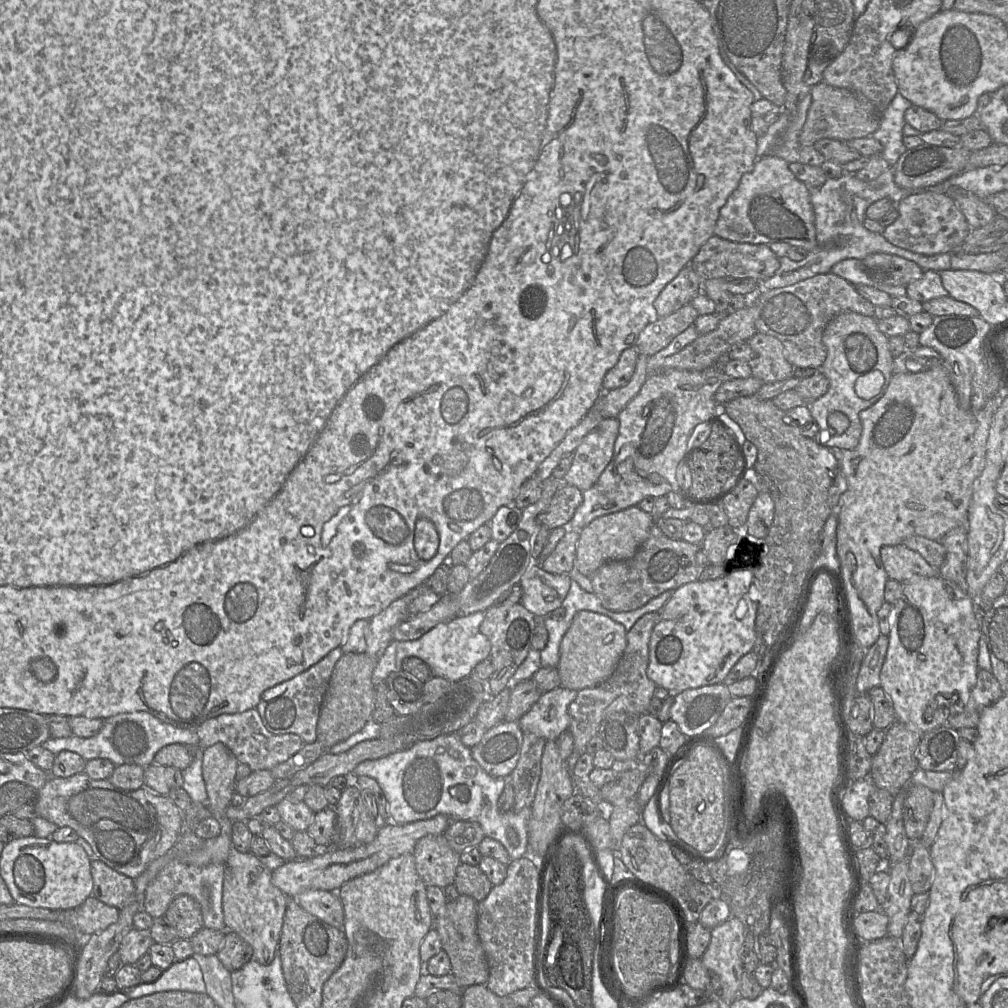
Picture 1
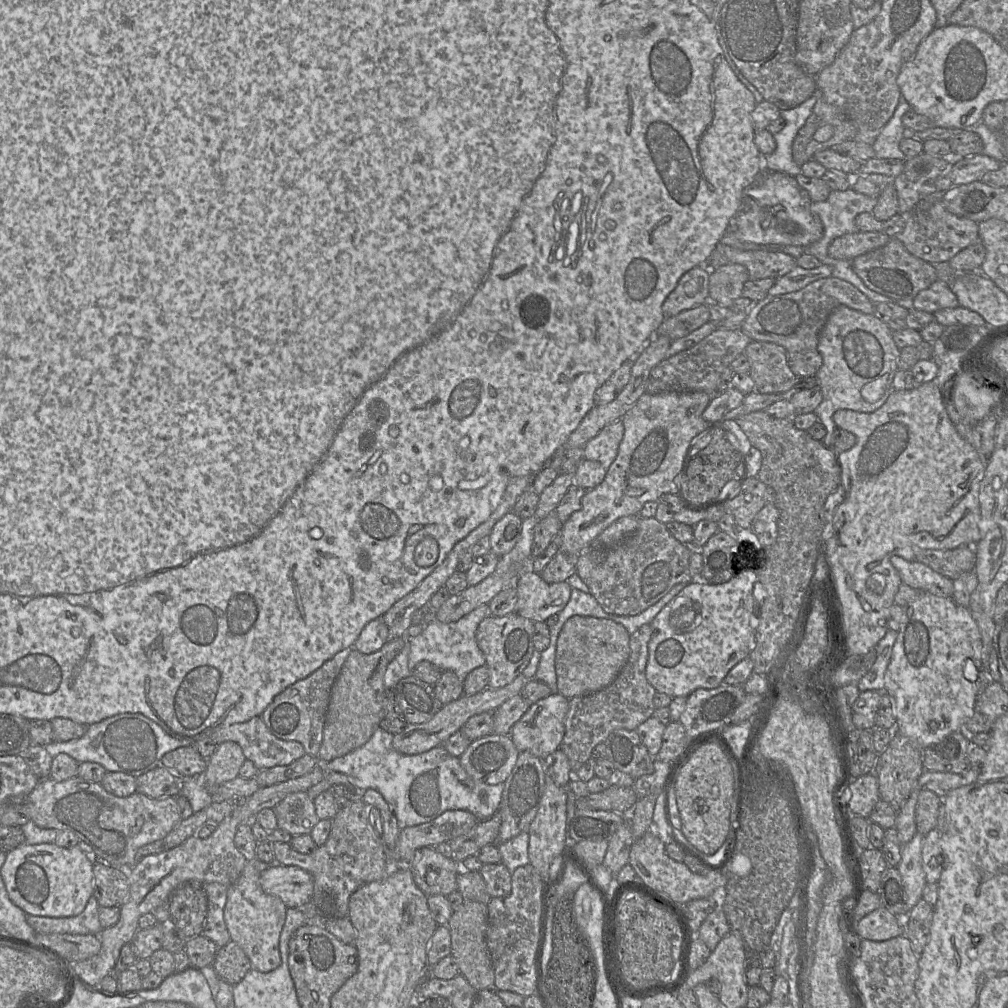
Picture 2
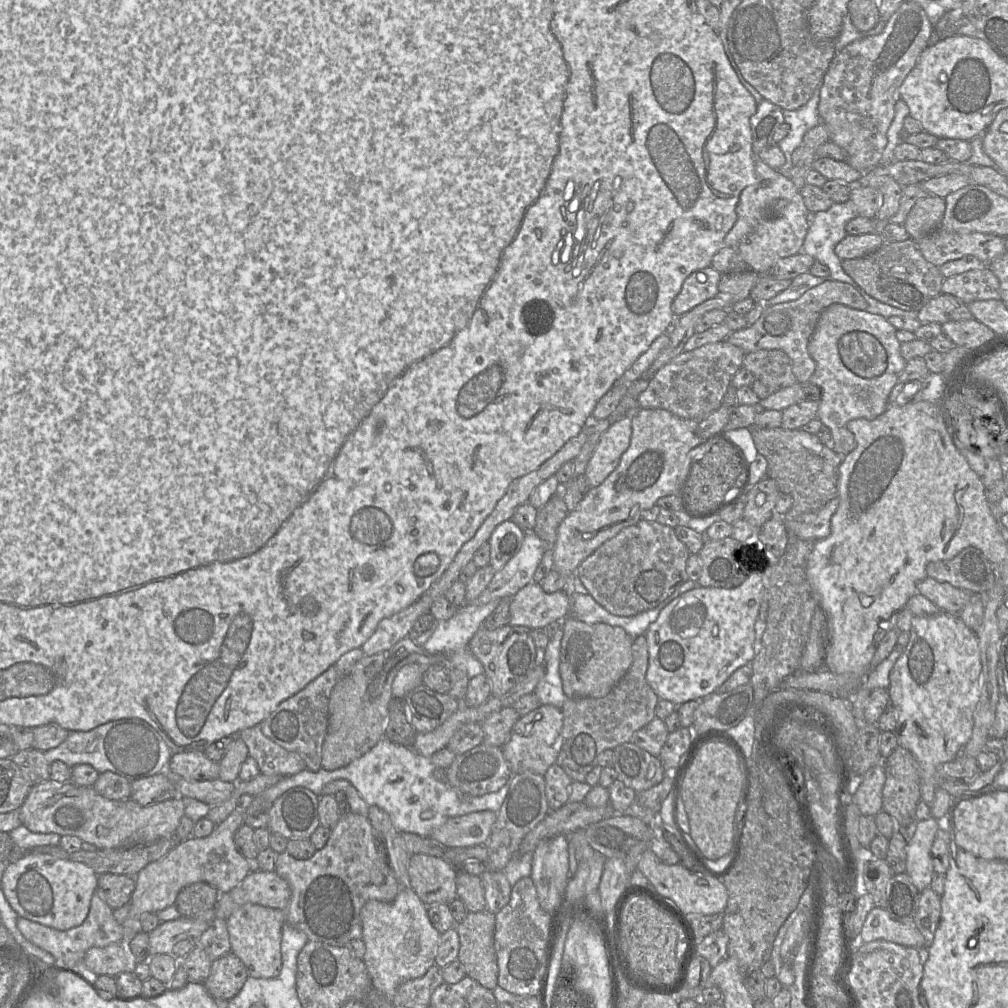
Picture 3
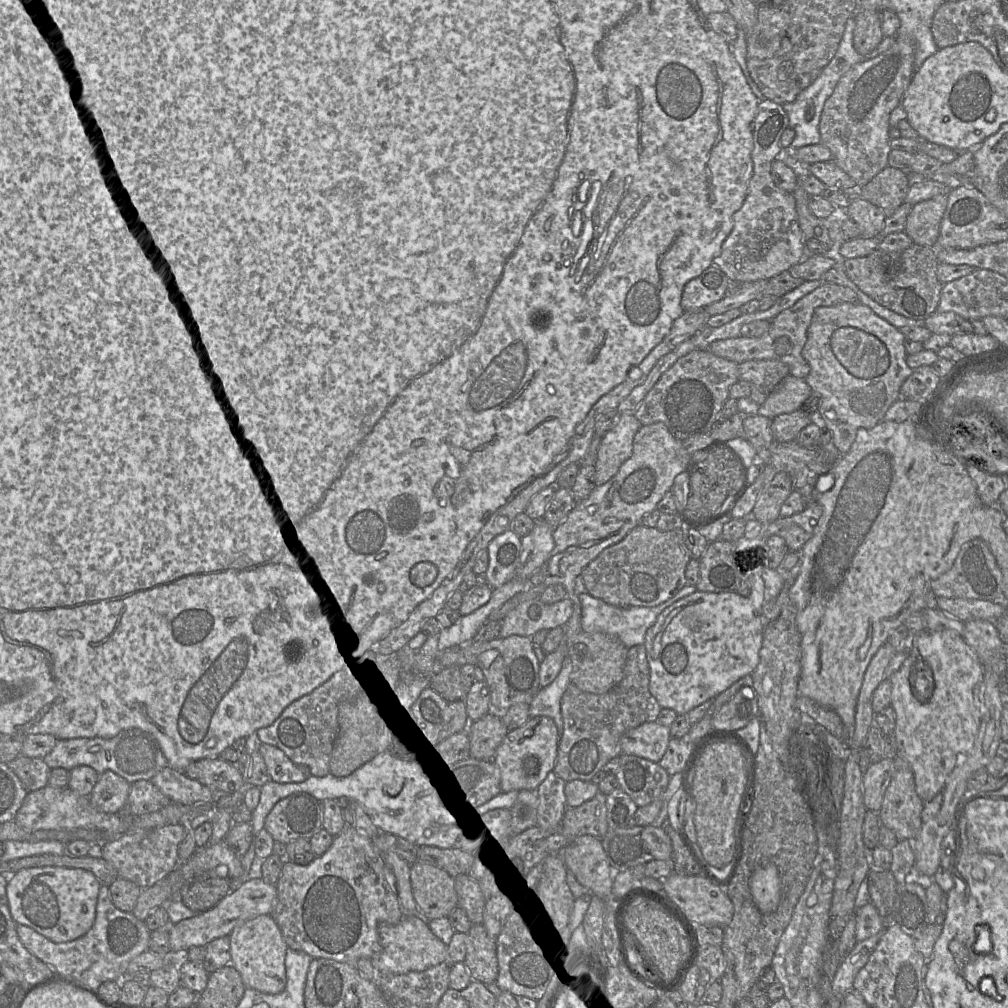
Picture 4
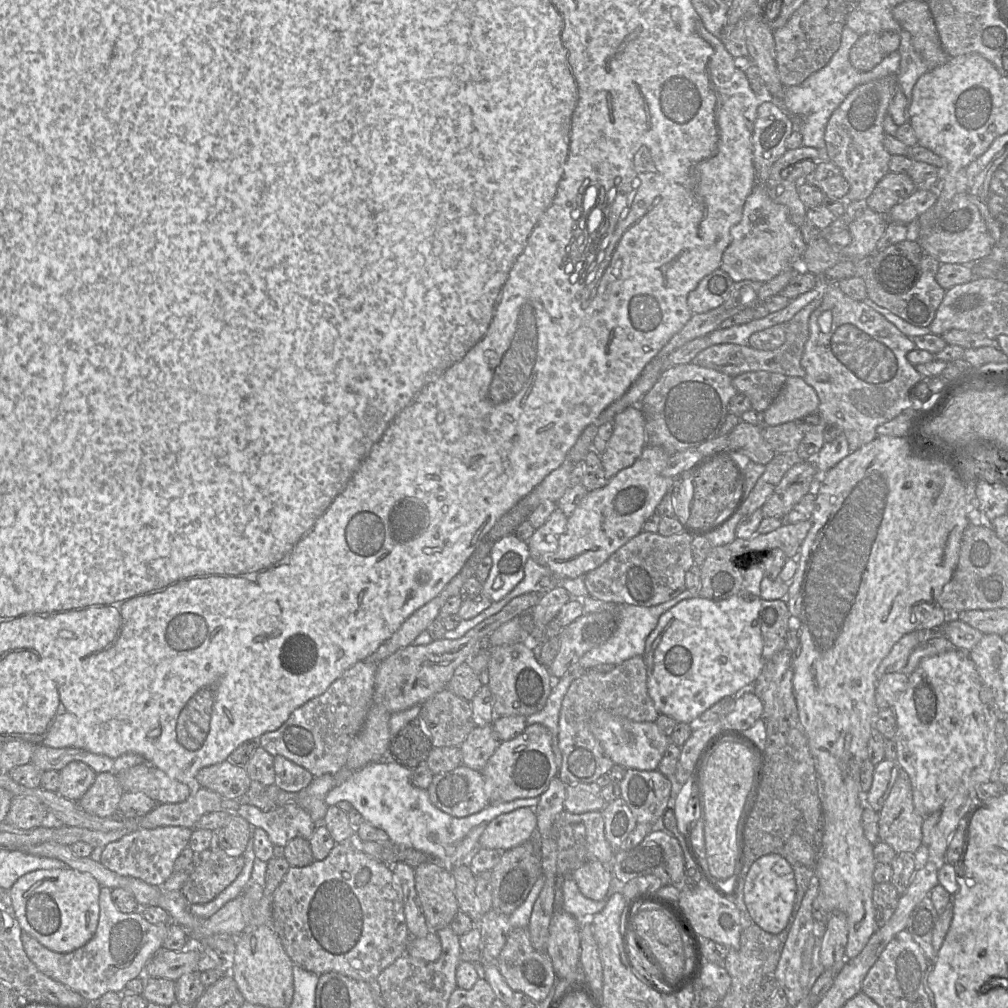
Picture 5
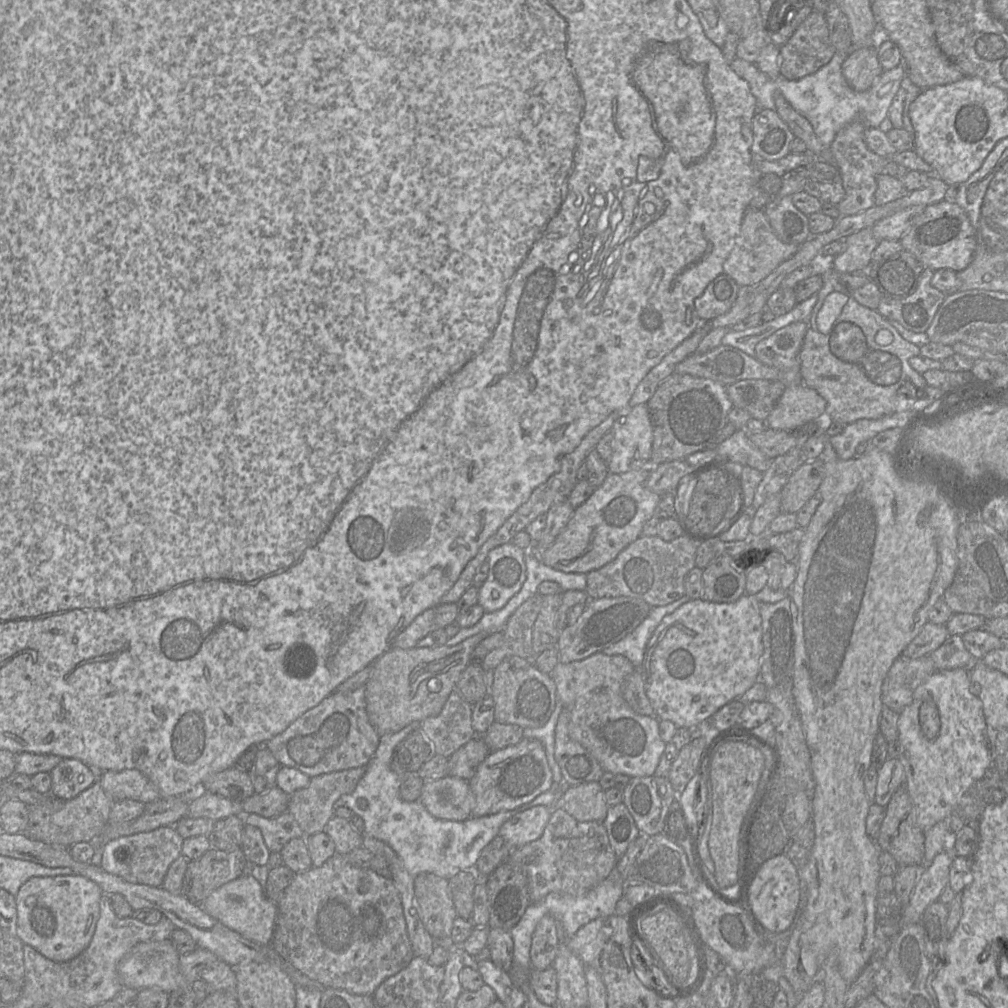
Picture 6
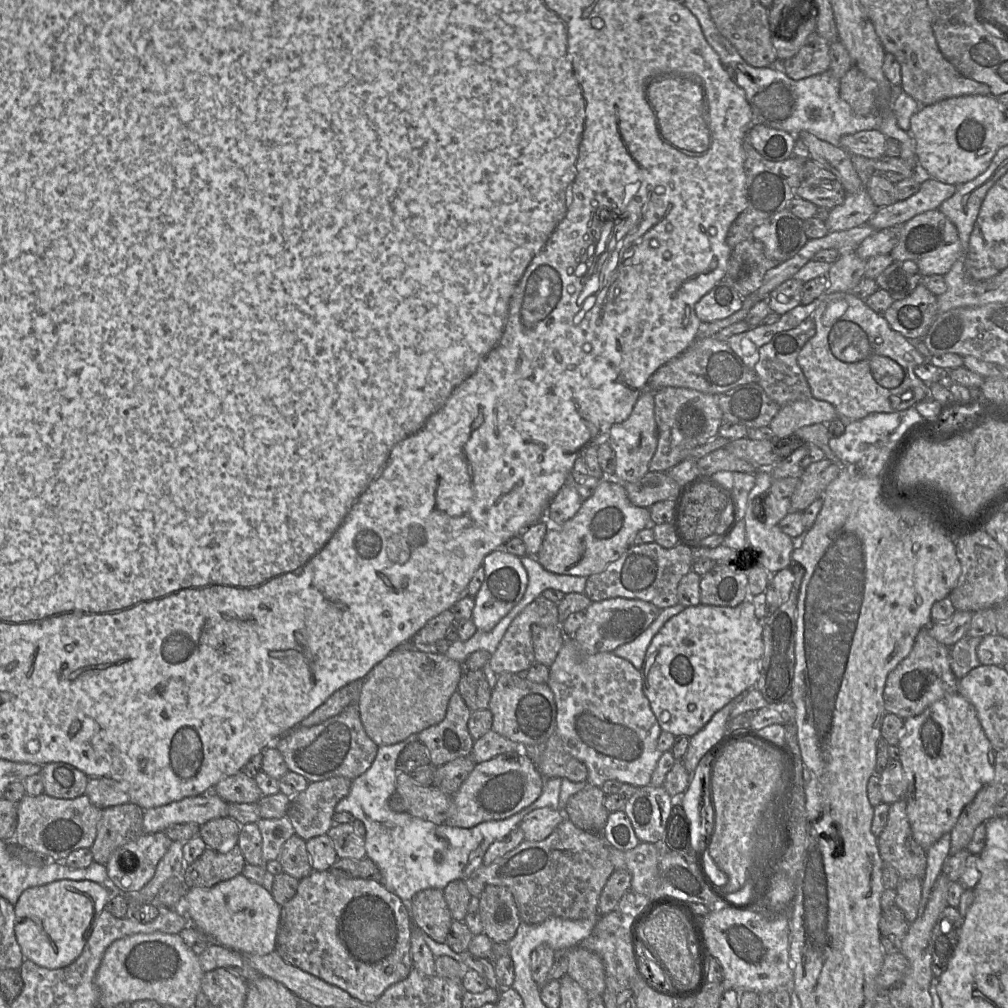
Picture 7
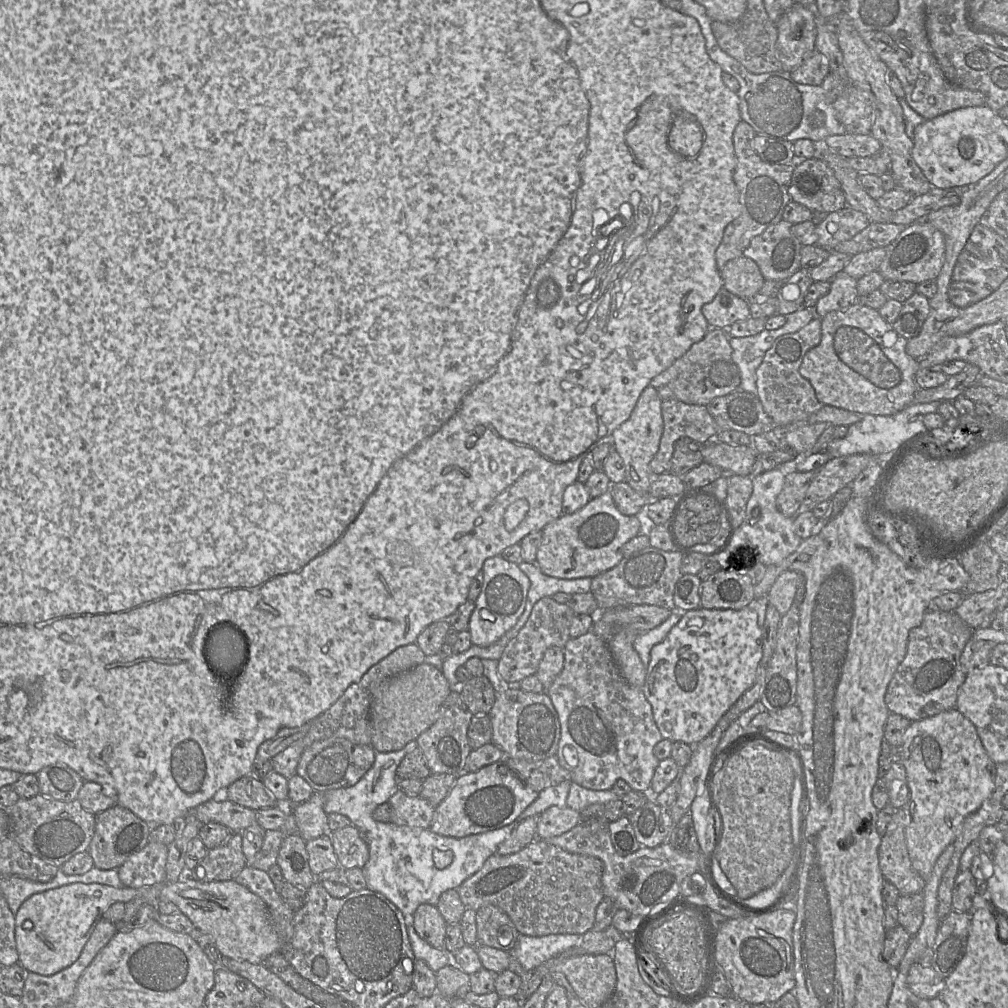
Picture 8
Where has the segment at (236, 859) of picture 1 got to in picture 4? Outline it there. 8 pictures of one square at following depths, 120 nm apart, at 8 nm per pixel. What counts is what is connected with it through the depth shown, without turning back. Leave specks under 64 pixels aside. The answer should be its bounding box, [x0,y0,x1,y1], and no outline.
[229,915,288,994]

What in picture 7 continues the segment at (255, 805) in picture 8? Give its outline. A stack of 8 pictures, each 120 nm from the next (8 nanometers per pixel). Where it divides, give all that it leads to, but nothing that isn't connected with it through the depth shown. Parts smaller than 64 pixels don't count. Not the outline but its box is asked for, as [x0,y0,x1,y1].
[212,771,263,803]

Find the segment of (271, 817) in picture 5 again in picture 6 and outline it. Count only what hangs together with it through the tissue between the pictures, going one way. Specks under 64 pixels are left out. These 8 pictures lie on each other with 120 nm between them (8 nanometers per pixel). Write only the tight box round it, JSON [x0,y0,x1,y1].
[244,810,304,852]

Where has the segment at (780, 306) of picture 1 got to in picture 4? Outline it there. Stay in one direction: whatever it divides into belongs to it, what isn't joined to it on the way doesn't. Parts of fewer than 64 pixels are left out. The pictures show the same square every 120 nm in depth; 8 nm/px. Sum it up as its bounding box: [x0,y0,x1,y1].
[707,282,860,379]

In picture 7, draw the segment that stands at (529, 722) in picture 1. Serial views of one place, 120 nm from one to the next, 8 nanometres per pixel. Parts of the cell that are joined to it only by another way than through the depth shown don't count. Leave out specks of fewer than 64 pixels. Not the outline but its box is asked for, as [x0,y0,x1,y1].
[446,750,545,828]

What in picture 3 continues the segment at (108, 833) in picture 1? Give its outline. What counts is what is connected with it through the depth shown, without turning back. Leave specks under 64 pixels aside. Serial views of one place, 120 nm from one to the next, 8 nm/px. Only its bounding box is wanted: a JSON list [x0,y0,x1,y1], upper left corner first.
[18,779,185,850]

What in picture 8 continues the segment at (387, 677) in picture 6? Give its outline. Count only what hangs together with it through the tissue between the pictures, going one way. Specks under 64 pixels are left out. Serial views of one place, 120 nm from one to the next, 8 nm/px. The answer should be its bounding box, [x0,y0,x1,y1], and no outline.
[370,662,451,752]

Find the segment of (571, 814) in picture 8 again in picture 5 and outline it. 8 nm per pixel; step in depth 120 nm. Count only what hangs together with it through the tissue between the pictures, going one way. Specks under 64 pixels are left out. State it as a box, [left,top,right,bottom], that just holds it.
[479,807,537,851]

